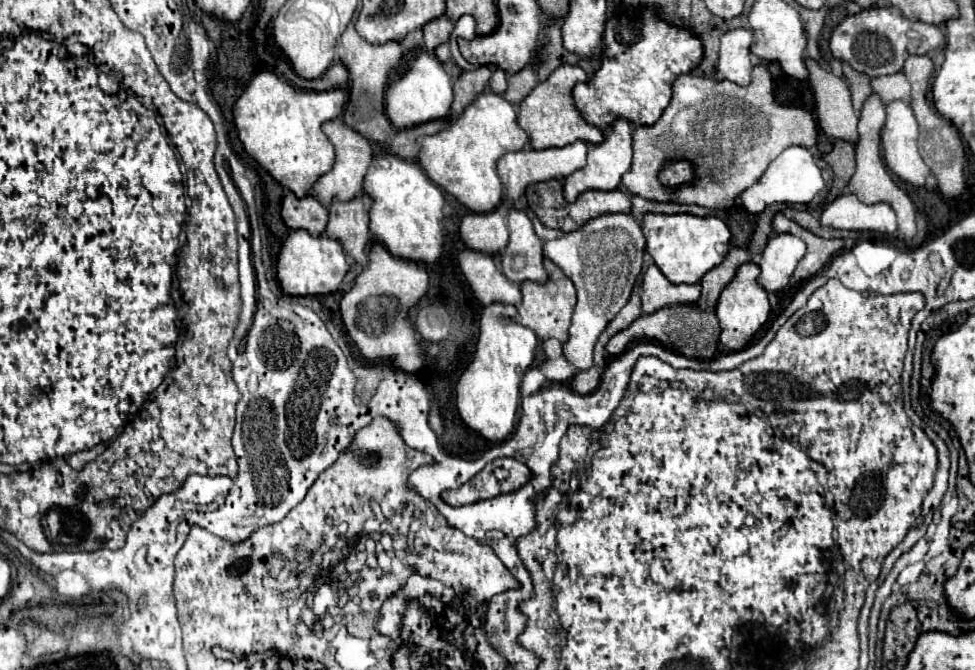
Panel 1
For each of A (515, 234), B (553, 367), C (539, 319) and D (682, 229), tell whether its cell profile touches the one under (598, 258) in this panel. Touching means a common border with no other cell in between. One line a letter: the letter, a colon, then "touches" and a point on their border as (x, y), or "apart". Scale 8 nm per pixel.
A: touches (542, 250)
B: touches (571, 363)
C: touches (574, 288)
D: touches (644, 238)

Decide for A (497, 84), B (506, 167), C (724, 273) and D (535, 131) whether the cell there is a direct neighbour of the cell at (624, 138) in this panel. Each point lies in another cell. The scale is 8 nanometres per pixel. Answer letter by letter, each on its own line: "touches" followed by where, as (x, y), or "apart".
A: apart
B: touches (580, 167)
C: apart
D: touches (600, 141)

